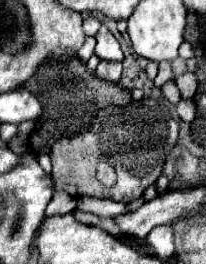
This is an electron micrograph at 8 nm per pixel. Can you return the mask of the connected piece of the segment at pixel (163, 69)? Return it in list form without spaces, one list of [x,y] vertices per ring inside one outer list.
[[[160,62],[158,64],[158,74],[156,74],[156,78],[154,78],[154,86],[162,86],[166,80],[172,80],[174,76],[172,76],[172,70],[170,70],[170,62]]]

